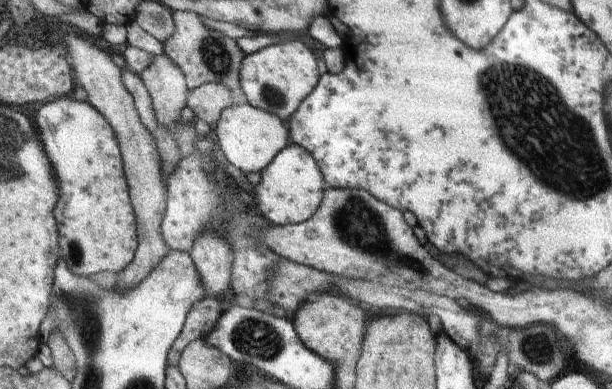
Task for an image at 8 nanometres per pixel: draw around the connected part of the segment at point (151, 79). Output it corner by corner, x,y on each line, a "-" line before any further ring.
163,54
156,56
154,63
147,70
144,70
140,77
152,95
153,108
156,110
156,117
161,126
173,131
175,124
181,122
181,110
188,106
190,88
185,73
169,55

